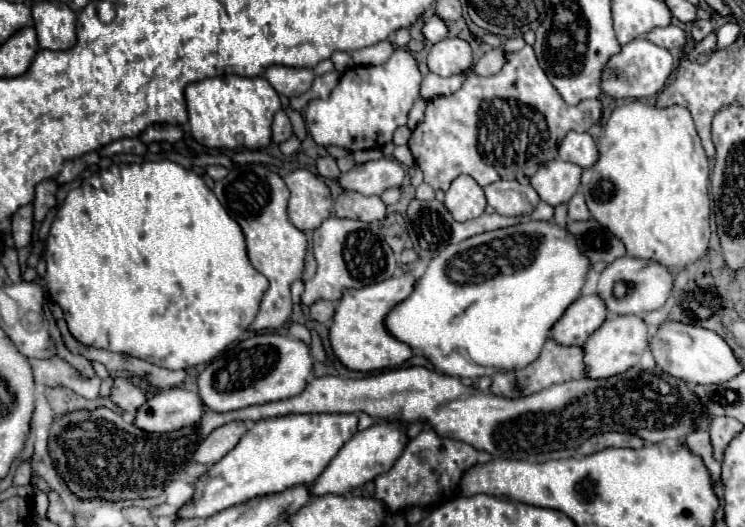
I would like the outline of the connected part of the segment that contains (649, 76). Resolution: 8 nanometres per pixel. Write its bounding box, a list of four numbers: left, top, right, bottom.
[601,38,673,100]

